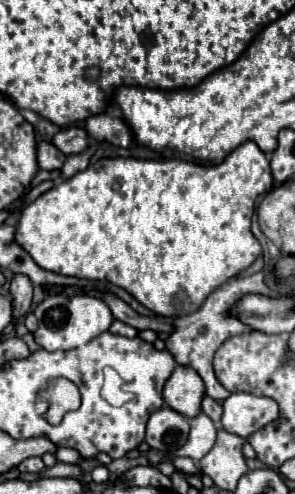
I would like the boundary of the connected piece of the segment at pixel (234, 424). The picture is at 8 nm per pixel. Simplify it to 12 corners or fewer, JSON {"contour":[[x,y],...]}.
{"contour":[[230,393],[222,401],[222,427],[250,437],[278,419],[268,397]]}

